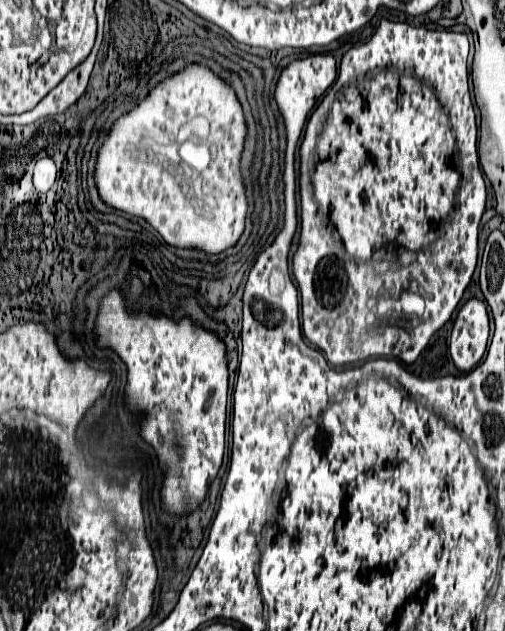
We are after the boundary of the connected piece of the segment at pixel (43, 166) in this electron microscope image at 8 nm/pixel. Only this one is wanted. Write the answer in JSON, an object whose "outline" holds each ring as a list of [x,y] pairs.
{"outline":[[[49,157],[39,159],[37,165],[35,165],[35,171],[33,171],[33,185],[35,185],[35,189],[39,193],[47,193],[53,187],[55,177],[57,177],[55,163]]]}

